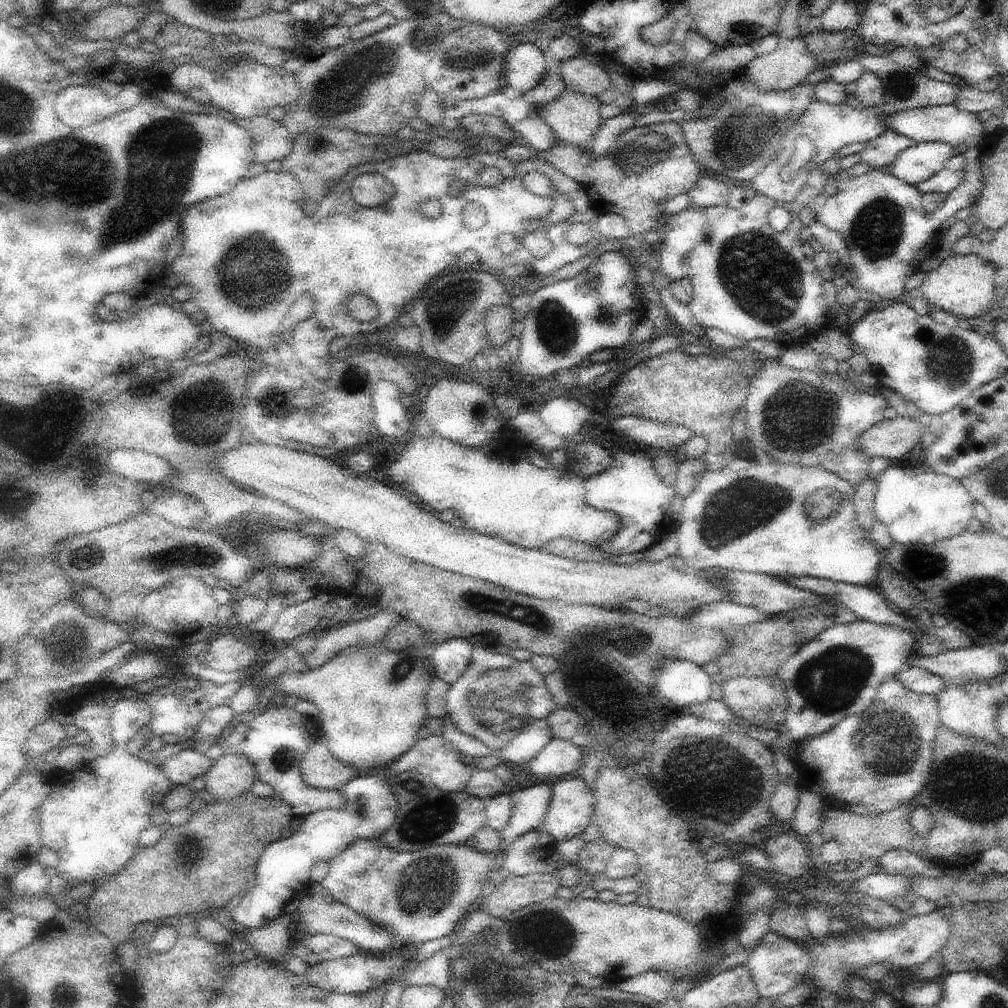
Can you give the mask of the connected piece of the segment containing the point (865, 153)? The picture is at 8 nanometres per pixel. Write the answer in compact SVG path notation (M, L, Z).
M885 129L878 138L866 143L860 154L860 160L864 164L869 164L872 169L882 168L892 164L900 152L904 152L906 148L916 143L910 137Z

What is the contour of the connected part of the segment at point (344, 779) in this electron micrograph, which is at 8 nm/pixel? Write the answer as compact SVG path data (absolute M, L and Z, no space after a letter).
M325 735L316 739L301 764L304 780L314 788L342 791L358 772L338 760L328 748Z

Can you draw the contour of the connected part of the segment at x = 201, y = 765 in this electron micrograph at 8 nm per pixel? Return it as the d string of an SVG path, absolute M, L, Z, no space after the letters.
M187 748L164 759L160 763L160 768L174 785L189 786L198 776L203 777L213 764L214 760L204 752Z

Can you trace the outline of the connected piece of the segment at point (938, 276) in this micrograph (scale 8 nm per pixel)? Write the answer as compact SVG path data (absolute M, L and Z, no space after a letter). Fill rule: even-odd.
M956 254L944 259L935 270L930 271L918 291L936 309L952 312L960 319L975 319L995 307L1001 290L996 286L995 274L996 268L992 261L982 255Z

